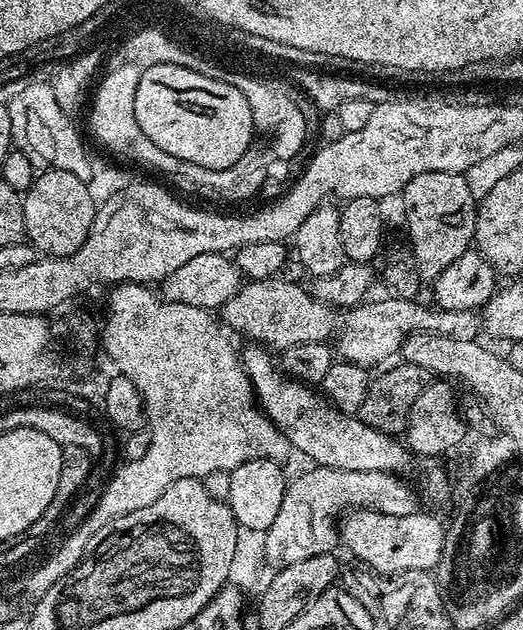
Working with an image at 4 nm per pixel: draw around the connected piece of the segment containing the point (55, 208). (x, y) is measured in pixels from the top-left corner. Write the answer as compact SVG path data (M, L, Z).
M46 169L35 178L34 183L22 195L24 205L24 225L29 246L43 251L51 259L69 259L88 237L88 229L92 229L96 199L90 196L87 180L76 177L76 173L68 173L64 169Z

